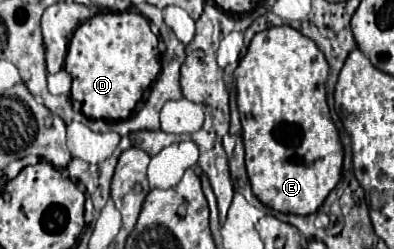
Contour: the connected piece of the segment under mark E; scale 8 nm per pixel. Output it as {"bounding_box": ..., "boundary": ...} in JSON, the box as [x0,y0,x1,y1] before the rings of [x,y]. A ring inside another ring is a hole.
{"bounding_box":[234,25,342,215],"boundary":[[[288,25],[270,27],[256,33],[248,45],[246,55],[240,59],[240,65],[234,71],[242,139],[246,147],[246,171],[254,195],[274,211],[296,215],[316,213],[328,193],[340,181],[342,143],[336,125],[330,119],[326,103],[326,77],[328,63],[324,59],[324,53],[316,47],[312,39]]]}

